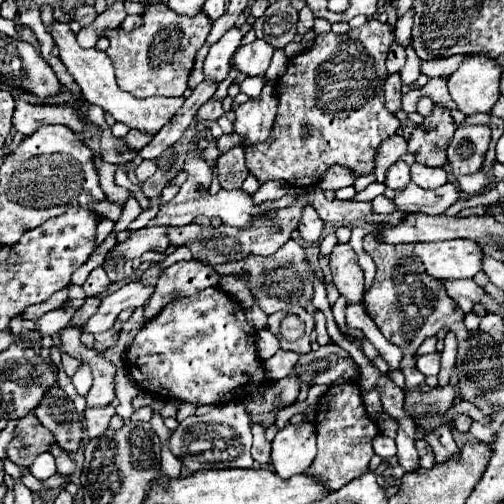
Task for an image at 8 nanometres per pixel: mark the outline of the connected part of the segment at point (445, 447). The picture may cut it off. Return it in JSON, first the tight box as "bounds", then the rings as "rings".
{"bounds":[427,425,459,463],"rings":[[[441,425],[439,429],[435,429],[433,433],[429,433],[427,441],[431,443],[433,447],[433,453],[435,453],[435,463],[445,463],[453,457],[459,455],[459,447],[455,445],[453,441],[453,435],[451,435],[451,427],[449,425]]]}

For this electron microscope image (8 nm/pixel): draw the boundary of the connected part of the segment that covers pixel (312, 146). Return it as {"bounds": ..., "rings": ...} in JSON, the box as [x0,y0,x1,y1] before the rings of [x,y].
{"bounds":[245,19,401,187],"rings":[[[369,19],[361,27],[355,27],[343,35],[337,35],[333,31],[317,35],[309,49],[289,59],[287,73],[277,81],[275,89],[279,111],[271,131],[271,139],[245,147],[245,159],[251,175],[257,177],[259,183],[283,179],[291,187],[313,187],[321,179],[321,175],[335,163],[349,167],[357,175],[371,173],[375,167],[377,147],[401,125],[399,119],[385,107],[381,95],[383,81],[387,77],[385,59],[393,41],[393,29],[387,23]]]}

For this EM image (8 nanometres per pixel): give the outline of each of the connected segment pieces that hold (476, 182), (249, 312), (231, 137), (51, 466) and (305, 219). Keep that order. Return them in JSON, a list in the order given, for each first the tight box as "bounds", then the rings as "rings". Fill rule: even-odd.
[{"bounds":[457,171,491,195],"rings":[[[477,171],[473,175],[465,175],[465,177],[457,177],[457,187],[463,191],[463,193],[469,193],[469,195],[477,195],[483,191],[483,187],[491,181],[491,177],[483,171]]]},{"bounds":[245,305,267,331],"rings":[[[257,305],[245,309],[245,317],[247,317],[247,323],[249,323],[251,327],[255,327],[257,331],[261,331],[261,329],[267,327],[267,315],[265,315]]]},{"bounds":[216,132,241,153],"rings":[[[235,132],[231,134],[223,134],[216,141],[216,144],[219,151],[224,153],[238,144],[241,145],[241,137],[239,137]]]},{"bounds":[29,452,57,480],"rings":[[[49,452],[39,455],[29,467],[31,475],[38,480],[46,480],[57,473],[53,455]]]},{"bounds":[299,207,325,243],"rings":[[[305,207],[301,223],[299,223],[299,235],[301,235],[301,239],[307,241],[307,243],[317,243],[319,237],[321,237],[323,225],[325,223],[321,221],[321,217],[311,207]]]}]

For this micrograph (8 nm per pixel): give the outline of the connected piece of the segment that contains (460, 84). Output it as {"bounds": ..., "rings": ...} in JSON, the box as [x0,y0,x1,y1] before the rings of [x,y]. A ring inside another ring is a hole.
{"bounds":[447,55,501,115],"rings":[[[469,55],[449,77],[447,87],[465,115],[489,113],[499,99],[501,65],[489,55]]]}

